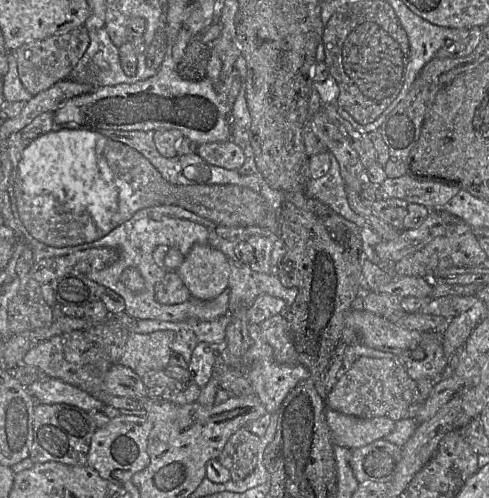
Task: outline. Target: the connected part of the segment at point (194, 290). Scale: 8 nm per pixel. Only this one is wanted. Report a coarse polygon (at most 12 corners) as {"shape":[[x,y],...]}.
{"shape":[[195,243],[175,270],[190,297],[227,291],[230,260]]}

